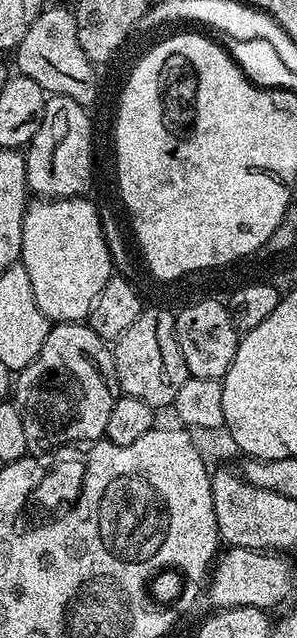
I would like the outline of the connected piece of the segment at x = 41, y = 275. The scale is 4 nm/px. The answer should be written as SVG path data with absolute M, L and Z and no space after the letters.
M40 197L35 201L29 202L24 214L24 224L22 225L22 249L20 250L19 262L24 264L26 273L30 273L30 285L34 289L34 301L38 301L38 309L42 309L42 313L49 321L53 324L58 324L78 323L87 320L92 314L93 307L96 306L96 302L106 285L106 281L112 278L114 274L112 255L108 251L106 241L106 228L100 223L100 213L97 204L93 200L91 203L88 197L77 197L75 199L46 199Z

